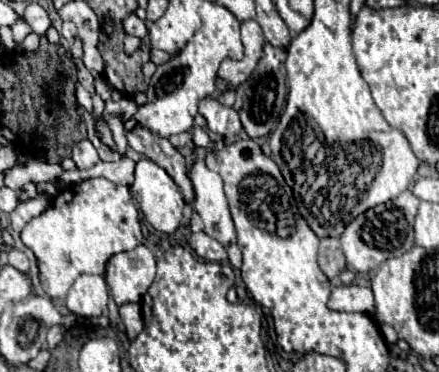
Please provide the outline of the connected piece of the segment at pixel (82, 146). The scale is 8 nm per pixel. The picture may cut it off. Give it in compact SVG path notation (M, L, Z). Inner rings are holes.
M79 141L75 147L73 147L73 153L71 153L71 159L75 161L77 169L89 169L93 167L95 163L99 163L99 155L95 151L95 147L91 145L91 141Z

